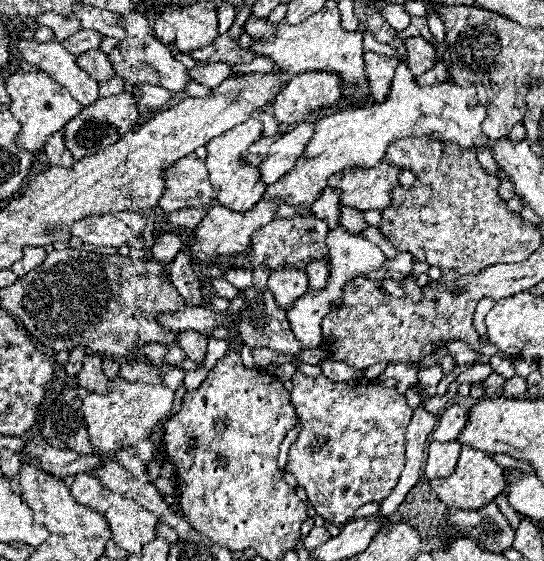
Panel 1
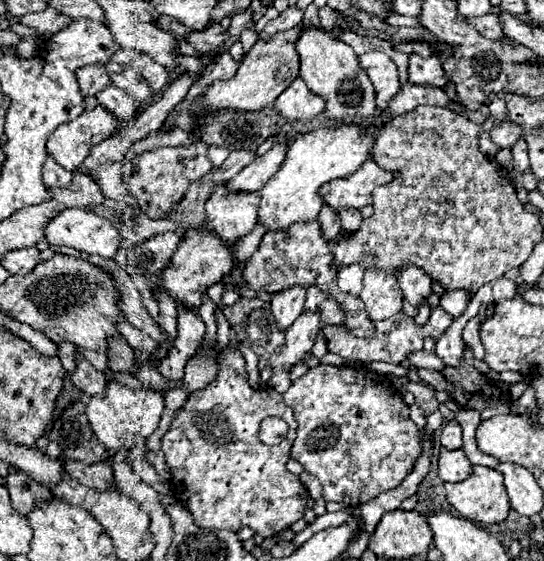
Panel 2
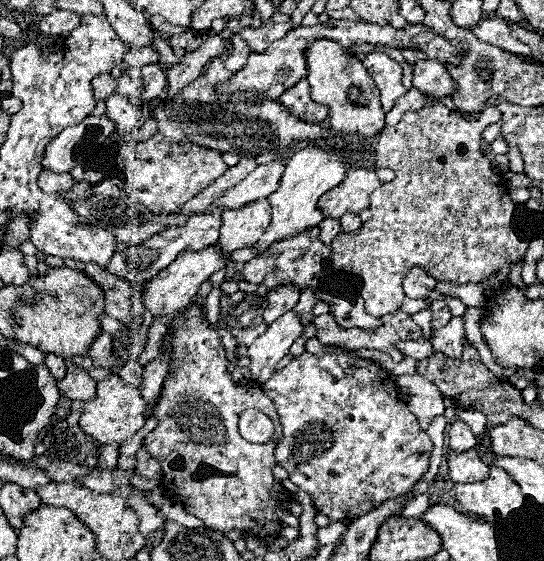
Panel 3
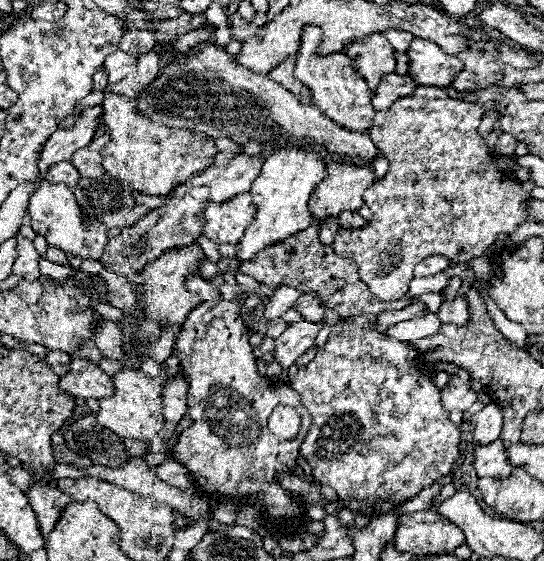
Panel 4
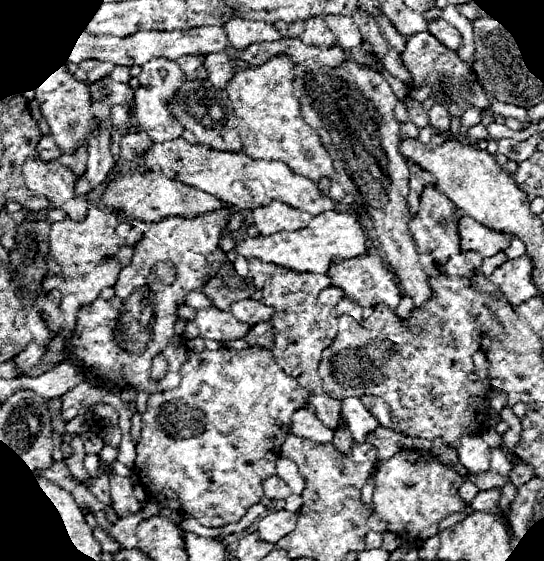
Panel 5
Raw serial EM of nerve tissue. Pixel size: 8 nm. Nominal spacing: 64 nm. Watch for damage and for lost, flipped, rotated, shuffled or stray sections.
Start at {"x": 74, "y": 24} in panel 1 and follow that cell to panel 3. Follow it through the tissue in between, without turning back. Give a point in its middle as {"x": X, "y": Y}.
{"x": 62, "y": 23}

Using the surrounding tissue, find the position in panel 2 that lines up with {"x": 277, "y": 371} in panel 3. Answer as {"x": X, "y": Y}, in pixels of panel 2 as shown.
{"x": 291, "y": 382}

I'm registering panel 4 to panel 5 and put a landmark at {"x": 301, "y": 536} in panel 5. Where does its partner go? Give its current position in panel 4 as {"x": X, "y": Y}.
{"x": 511, "y": 415}

